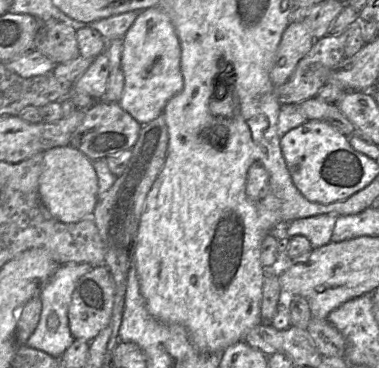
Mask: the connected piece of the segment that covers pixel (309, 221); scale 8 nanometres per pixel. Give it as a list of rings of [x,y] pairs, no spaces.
[[[321,214],[296,219],[284,227],[284,235],[290,238],[297,235],[305,236],[313,248],[324,246],[331,242],[338,216],[342,215]]]

